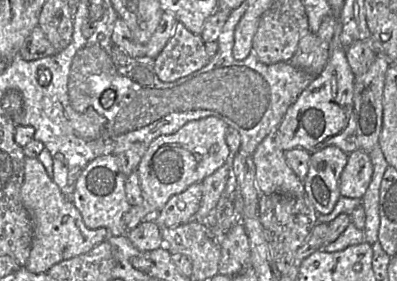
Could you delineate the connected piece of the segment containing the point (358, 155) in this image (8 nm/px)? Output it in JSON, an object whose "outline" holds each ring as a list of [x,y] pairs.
{"outline":[[[362,150],[350,153],[339,181],[341,197],[361,199],[368,189],[372,175],[370,154]]]}

